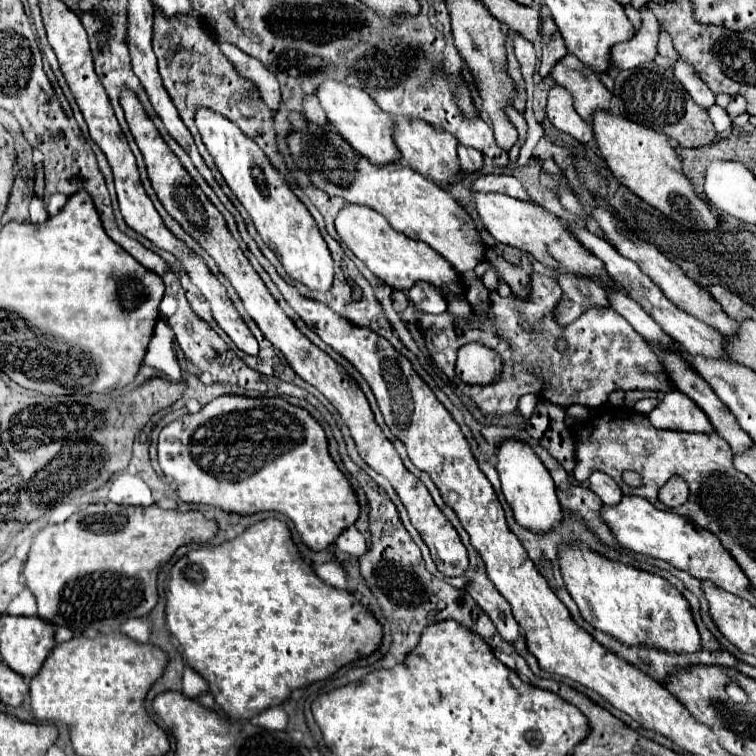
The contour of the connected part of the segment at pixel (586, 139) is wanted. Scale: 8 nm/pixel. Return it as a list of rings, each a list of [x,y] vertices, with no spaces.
[[[555,85],[549,91],[547,117],[559,131],[575,137],[581,145],[591,145],[593,143],[593,139],[595,139],[593,127],[577,115],[577,111],[573,109],[573,99],[571,99],[569,91],[565,91],[559,85]]]

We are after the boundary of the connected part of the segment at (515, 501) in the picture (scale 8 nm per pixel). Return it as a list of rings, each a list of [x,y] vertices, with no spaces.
[[[505,441],[497,451],[497,471],[499,471],[503,495],[511,505],[515,519],[521,527],[529,529],[535,535],[545,535],[561,523],[563,509],[557,501],[553,479],[529,445],[521,441]]]

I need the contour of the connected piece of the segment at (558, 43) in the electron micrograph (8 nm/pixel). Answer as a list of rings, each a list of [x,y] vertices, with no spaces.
[[[545,21],[541,41],[543,41],[543,57],[541,57],[539,73],[541,73],[541,77],[549,77],[549,71],[553,69],[553,65],[567,55],[567,47],[553,21]]]

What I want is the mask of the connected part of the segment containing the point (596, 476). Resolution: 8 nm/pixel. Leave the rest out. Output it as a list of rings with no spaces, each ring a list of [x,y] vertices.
[[[601,471],[591,473],[591,477],[589,477],[589,489],[591,489],[595,495],[599,495],[605,505],[615,505],[615,503],[619,503],[621,497],[623,497],[619,485],[617,485],[609,475],[605,475],[605,473],[601,473]]]

